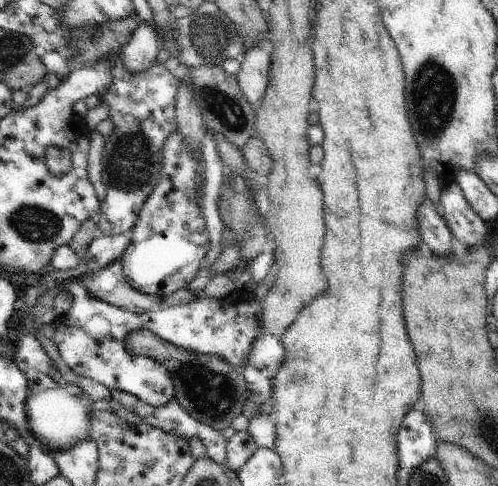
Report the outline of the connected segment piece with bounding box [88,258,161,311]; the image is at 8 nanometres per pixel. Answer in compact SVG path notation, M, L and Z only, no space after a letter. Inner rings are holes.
M122 258L116 259L105 269L92 273L88 280L89 291L99 299L132 311L136 306L145 311L159 308L160 297L145 295L133 289L123 271Z

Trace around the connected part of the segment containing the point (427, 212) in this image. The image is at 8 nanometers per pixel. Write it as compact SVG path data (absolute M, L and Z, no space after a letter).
M426 198L421 204L418 216L420 216L420 232L430 252L438 258L454 254L451 230L430 199Z

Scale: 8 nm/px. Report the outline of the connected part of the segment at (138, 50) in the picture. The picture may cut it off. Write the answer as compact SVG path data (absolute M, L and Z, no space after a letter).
M143 23L121 52L124 68L133 75L147 71L157 62L160 38L153 24Z

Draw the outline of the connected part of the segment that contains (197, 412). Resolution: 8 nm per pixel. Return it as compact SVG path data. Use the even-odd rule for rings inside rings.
M147 328L132 330L124 343L130 356L149 357L166 366L173 380L175 397L193 419L222 432L231 426L236 416L242 414L247 391L245 378L242 372L233 369L221 356L191 353Z

